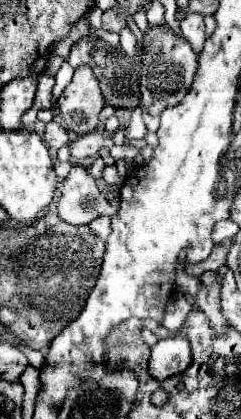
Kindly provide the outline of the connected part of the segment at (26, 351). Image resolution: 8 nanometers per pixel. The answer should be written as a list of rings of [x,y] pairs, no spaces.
[[[16,344],[18,348],[20,348],[20,352],[28,358],[28,362],[34,366],[34,368],[40,368],[40,366],[44,366],[44,362],[46,362],[46,352],[40,352],[40,350],[32,350],[32,348],[28,348],[28,346],[24,346],[24,344]]]

